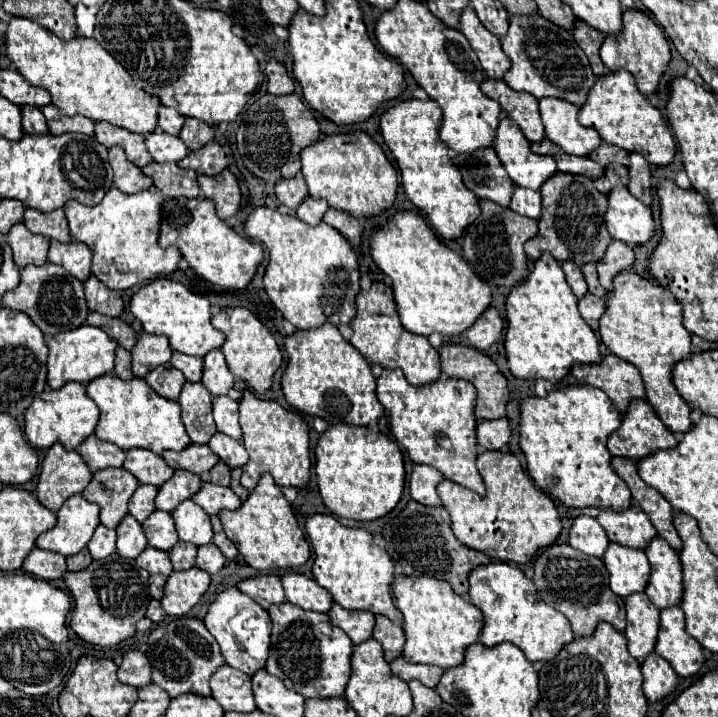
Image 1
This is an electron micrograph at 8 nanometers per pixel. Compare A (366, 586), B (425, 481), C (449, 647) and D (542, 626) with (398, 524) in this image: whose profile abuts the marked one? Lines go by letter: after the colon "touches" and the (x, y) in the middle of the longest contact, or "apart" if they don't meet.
A: touches (387, 552)
B: touches (425, 504)
C: touches (438, 578)
D: touches (470, 573)

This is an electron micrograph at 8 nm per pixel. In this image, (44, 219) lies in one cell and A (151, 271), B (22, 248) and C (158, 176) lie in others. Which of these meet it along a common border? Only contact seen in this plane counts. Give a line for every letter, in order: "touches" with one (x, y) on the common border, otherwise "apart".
A: touches (67, 223)
B: touches (35, 232)
C: apart

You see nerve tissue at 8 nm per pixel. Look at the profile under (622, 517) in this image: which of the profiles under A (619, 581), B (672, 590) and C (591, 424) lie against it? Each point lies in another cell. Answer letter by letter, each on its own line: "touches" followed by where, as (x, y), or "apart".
A: touches (626, 546)
B: touches (649, 541)
C: touches (616, 509)

